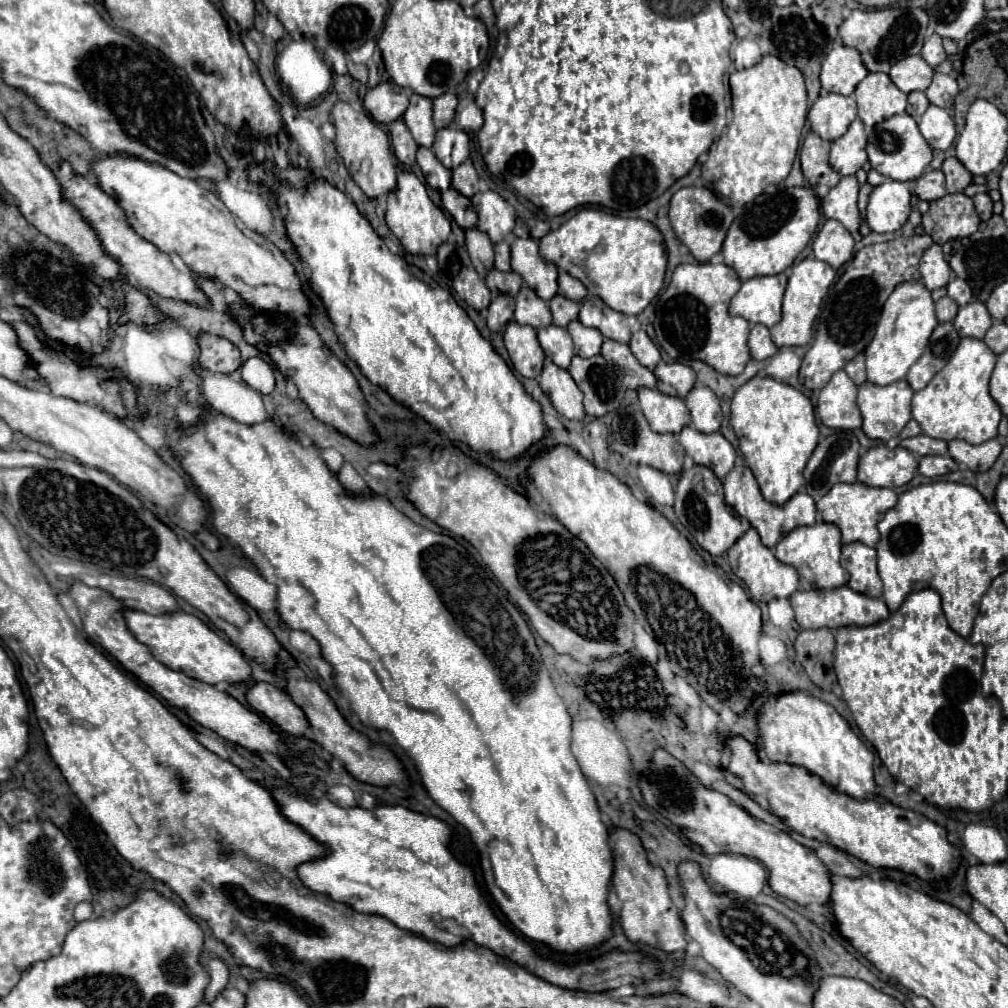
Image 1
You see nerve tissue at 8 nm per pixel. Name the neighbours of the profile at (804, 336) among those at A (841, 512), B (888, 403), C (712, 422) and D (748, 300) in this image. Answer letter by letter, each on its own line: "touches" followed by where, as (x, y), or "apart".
A: apart
B: apart
C: apart
D: touches (782, 301)

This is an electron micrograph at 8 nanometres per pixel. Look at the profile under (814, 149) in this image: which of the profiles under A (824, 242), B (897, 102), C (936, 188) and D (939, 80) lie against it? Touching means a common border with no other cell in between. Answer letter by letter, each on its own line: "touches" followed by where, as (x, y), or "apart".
A: apart
B: apart
C: apart
D: apart

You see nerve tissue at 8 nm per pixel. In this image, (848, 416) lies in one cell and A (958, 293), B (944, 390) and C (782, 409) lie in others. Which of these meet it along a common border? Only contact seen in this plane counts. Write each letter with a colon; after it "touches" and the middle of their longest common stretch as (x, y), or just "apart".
A: apart
B: apart
C: touches (816, 413)

